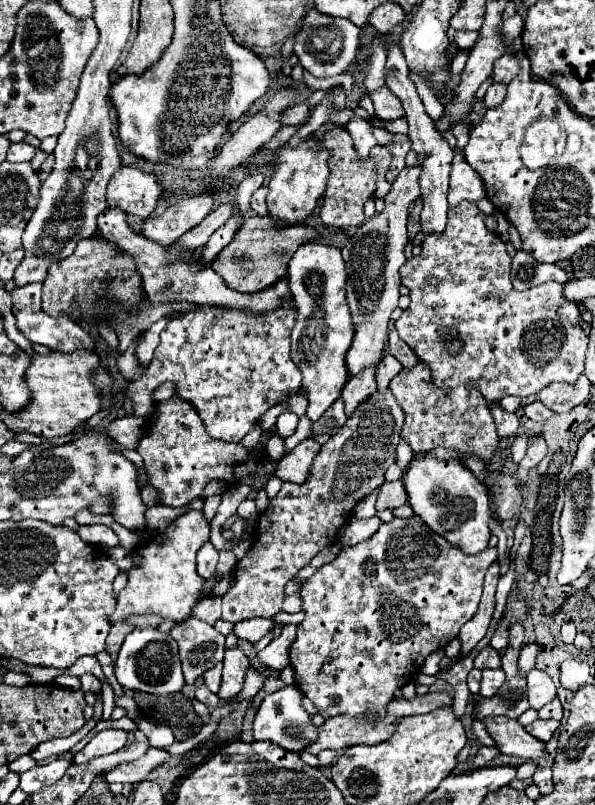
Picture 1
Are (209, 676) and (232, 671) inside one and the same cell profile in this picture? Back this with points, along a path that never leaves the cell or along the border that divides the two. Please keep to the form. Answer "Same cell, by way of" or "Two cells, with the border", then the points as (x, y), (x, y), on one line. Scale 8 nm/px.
Two cells, with the border (217, 693), (220, 690), (222, 682), (222, 663)

